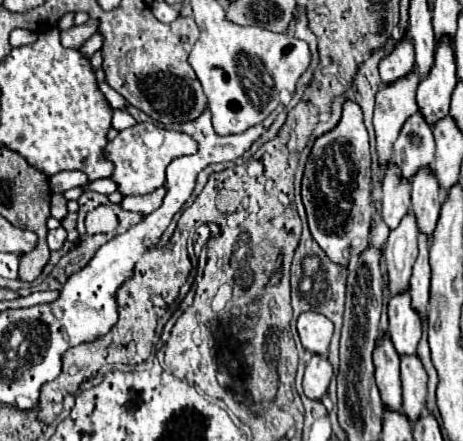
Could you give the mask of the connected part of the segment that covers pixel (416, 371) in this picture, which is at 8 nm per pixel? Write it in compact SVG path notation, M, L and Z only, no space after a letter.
M418 356L400 358L400 376L404 390L402 412L410 422L416 422L426 412L426 382L428 382L428 376Z

